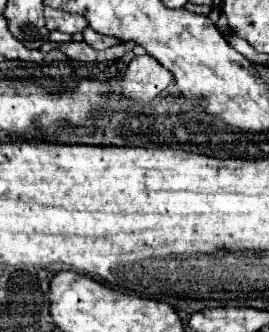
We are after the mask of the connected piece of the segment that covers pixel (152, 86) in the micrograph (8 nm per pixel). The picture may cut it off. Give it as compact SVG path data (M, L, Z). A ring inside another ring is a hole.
M149 54L135 56L121 82L121 90L137 102L153 100L161 90L171 84L173 76Z

